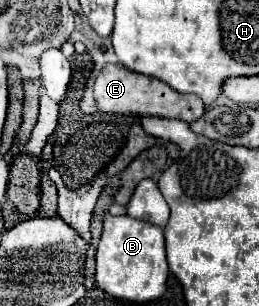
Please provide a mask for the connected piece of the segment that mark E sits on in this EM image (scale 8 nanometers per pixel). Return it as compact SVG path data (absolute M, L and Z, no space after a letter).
M105 64L101 74L93 84L95 106L101 112L117 112L117 114L133 114L133 116L163 116L163 118L179 118L185 122L195 122L203 116L205 108L199 96L187 96L167 88L161 80L151 76L143 76L139 72L131 72L121 64Z

